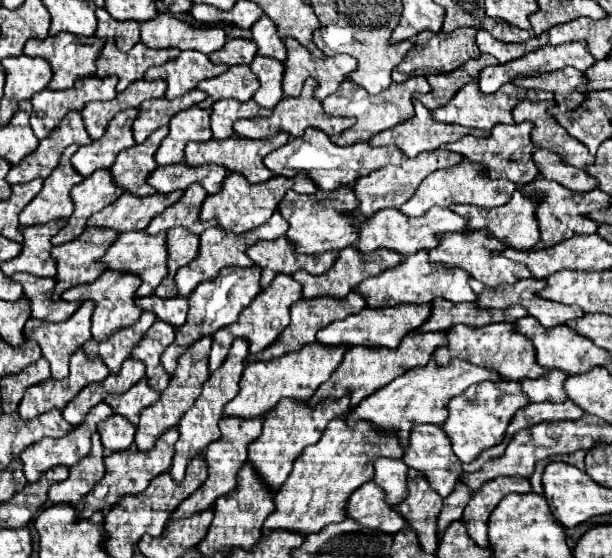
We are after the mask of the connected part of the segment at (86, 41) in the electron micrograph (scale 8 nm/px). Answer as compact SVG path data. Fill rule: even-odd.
M59 32L57 36L47 36L45 40L39 40L39 38L31 38L27 44L25 44L25 54L27 56L41 56L45 60L49 60L51 68L53 68L53 80L49 82L49 88L51 90L67 90L73 86L73 82L81 76L95 76L95 62L105 46L105 38L85 38L85 36L75 36L75 34L69 34L69 32Z

